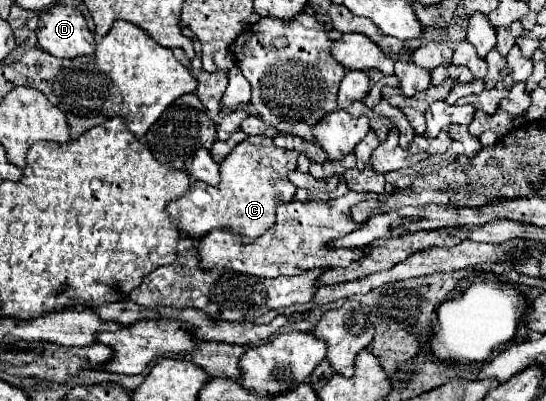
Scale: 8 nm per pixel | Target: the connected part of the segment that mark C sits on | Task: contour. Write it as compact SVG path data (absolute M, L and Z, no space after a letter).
M246 137L220 163L220 185L212 187L202 181L196 181L182 197L174 199L168 205L168 213L178 225L178 229L194 239L204 237L204 233L212 229L228 227L242 233L244 241L252 241L276 221L276 207L294 199L298 187L288 181L288 173L296 169L298 155L300 153L294 149L288 151L276 147L270 137Z

